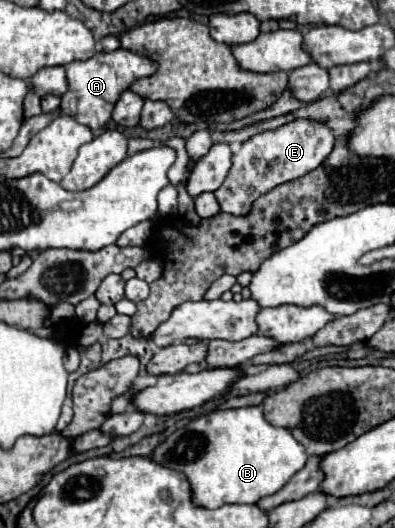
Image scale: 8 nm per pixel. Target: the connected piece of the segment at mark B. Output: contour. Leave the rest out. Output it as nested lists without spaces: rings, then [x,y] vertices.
[[[248,406],[216,410],[192,420],[168,436],[152,458],[170,470],[186,474],[194,502],[212,510],[224,504],[256,504],[260,498],[280,492],[304,468],[308,456],[288,428],[276,428],[264,418],[262,406]]]

